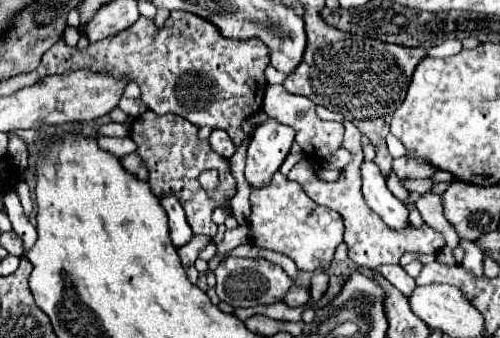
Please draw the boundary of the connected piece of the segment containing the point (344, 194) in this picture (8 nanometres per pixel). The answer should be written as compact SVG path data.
M343 121L345 127L345 135L343 135L343 149L347 149L351 153L351 161L347 163L347 167L341 171L339 179L333 183L323 183L315 179L315 173L309 169L307 159L301 159L291 173L287 175L289 179L297 181L299 185L303 185L303 189L307 191L307 195L319 203L325 205L329 209L335 209L337 213L341 213L343 221L345 221L345 245L349 249L349 259L361 267L373 269L377 265L383 263L399 263L401 255L407 251L419 251L419 253L437 253L441 251L447 243L445 237L431 229L427 223L423 223L421 227L413 227L411 223L405 229L391 229L383 223L383 219L369 209L369 205L363 199L361 193L361 173L359 173L359 153L363 153L361 149L361 131L351 123L351 121Z

